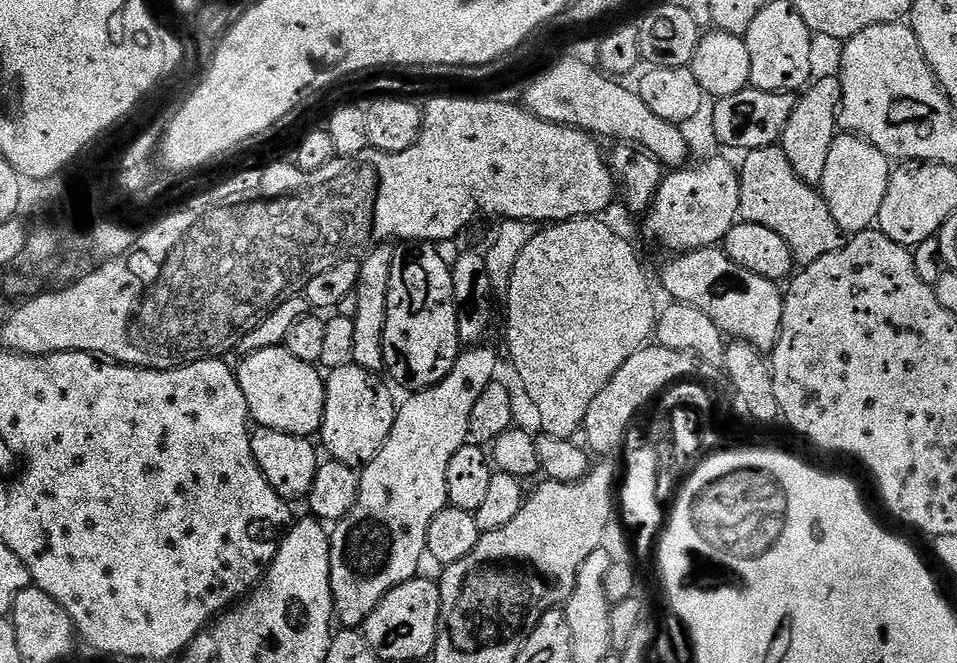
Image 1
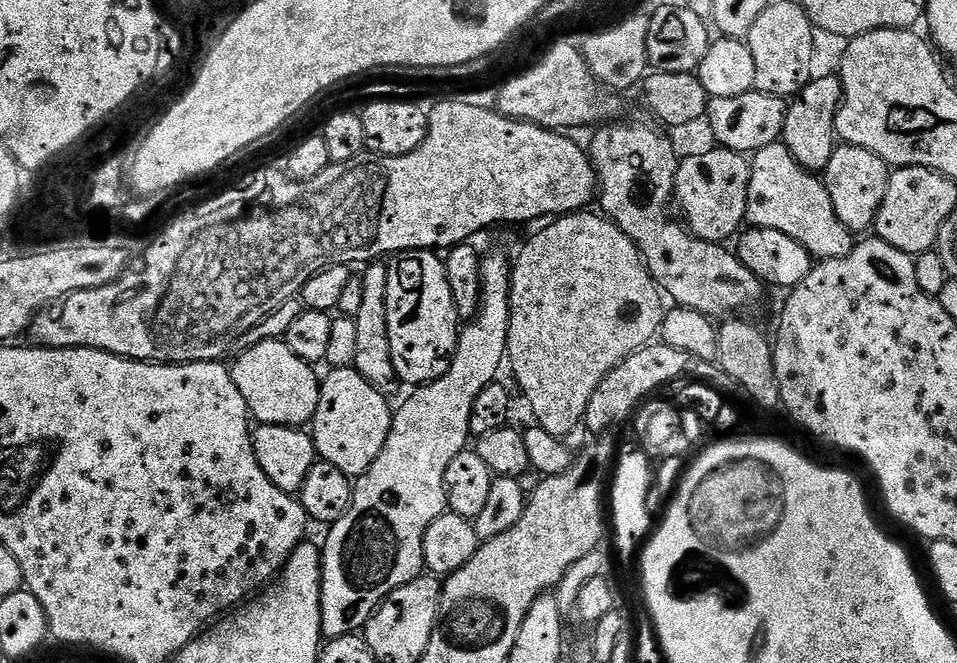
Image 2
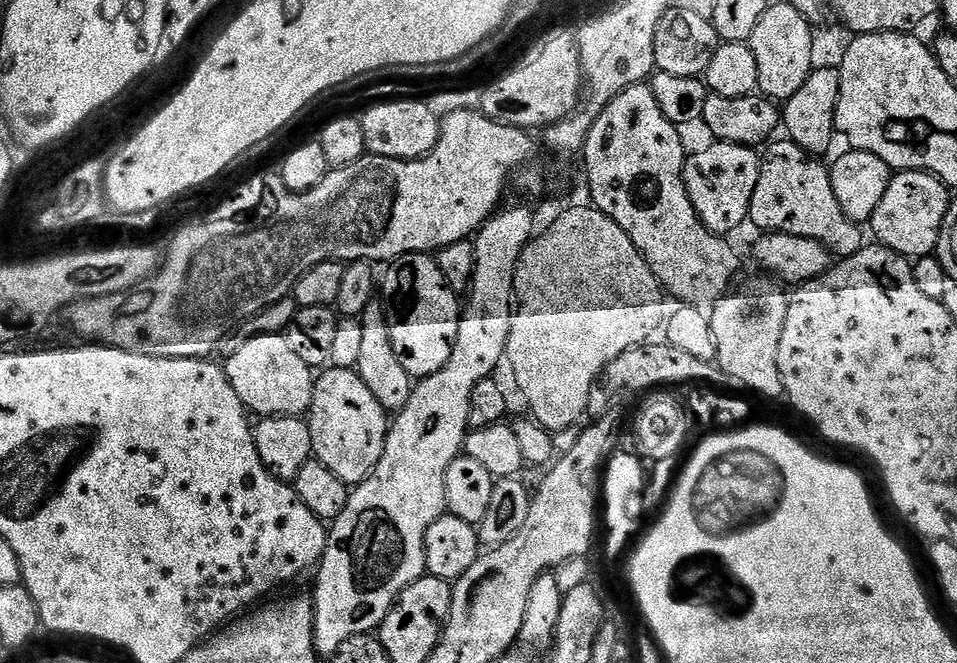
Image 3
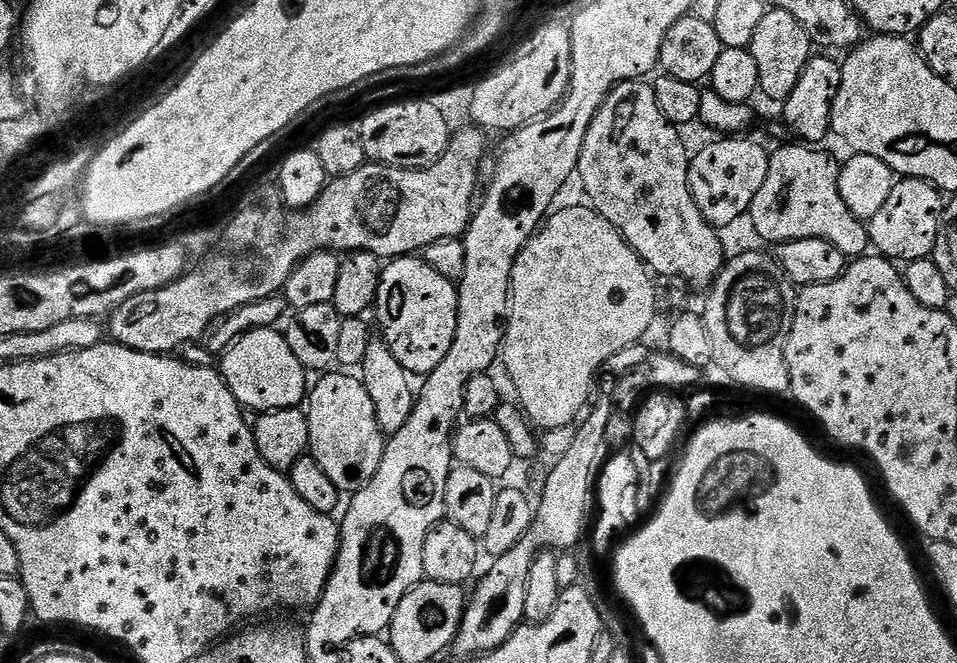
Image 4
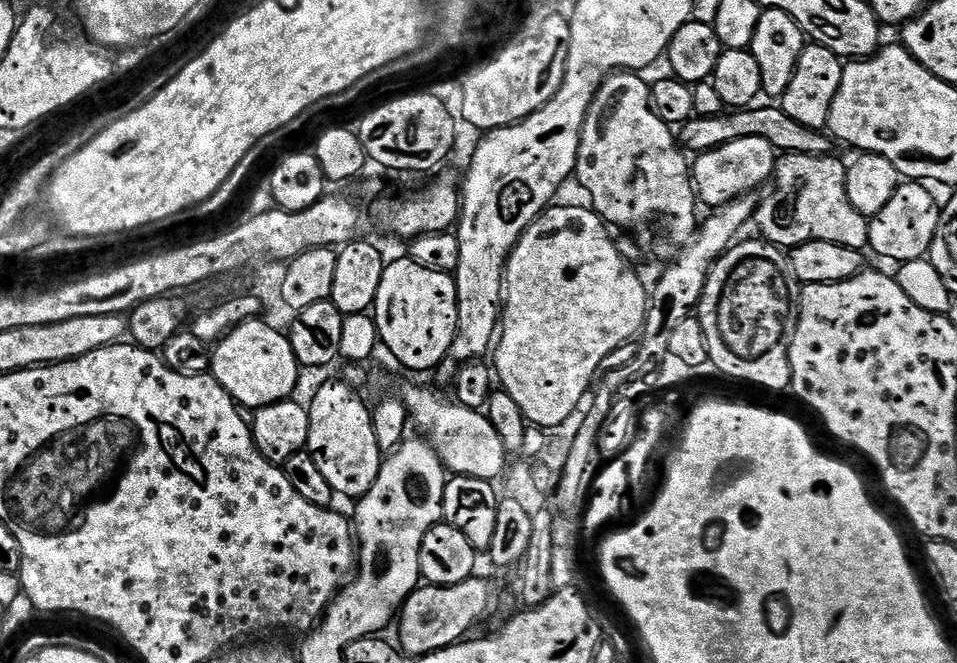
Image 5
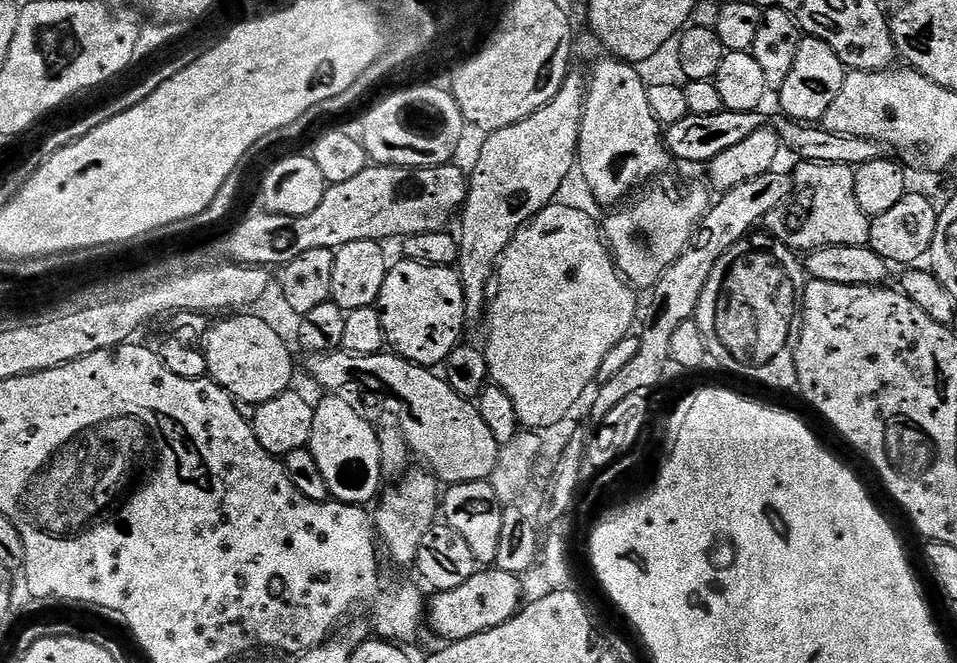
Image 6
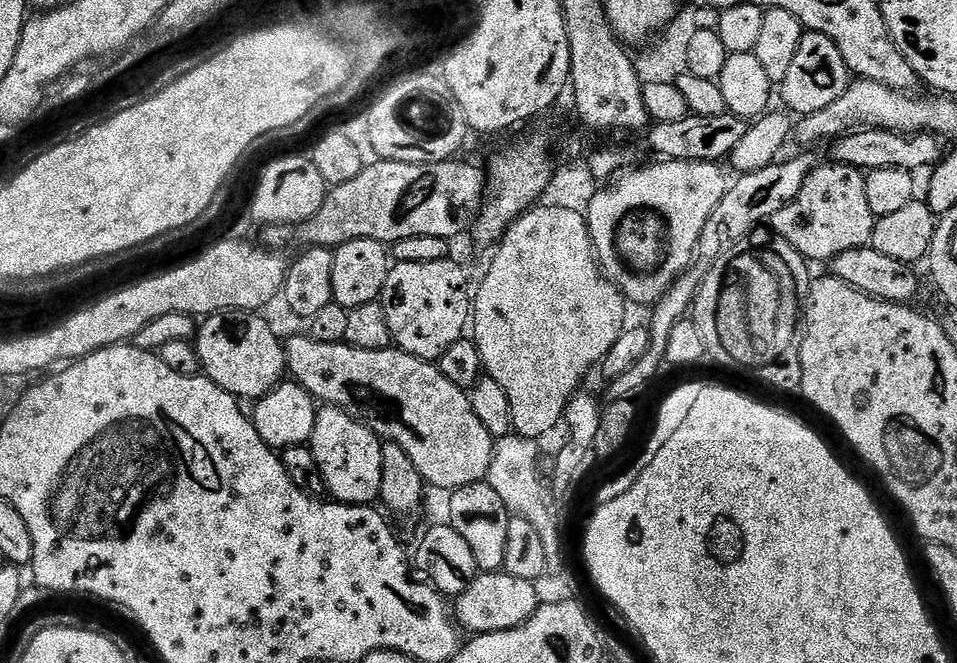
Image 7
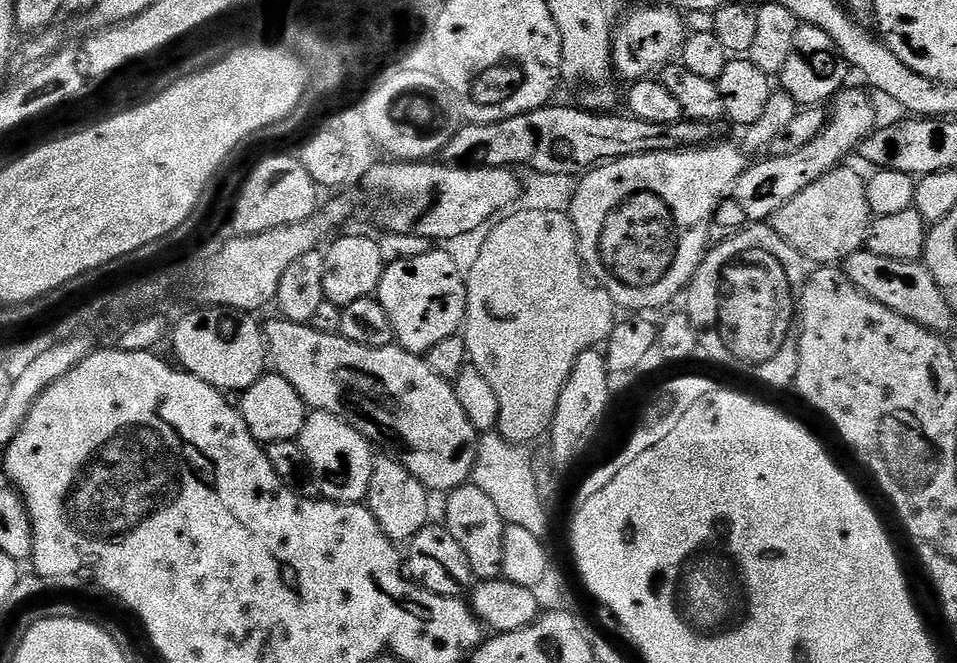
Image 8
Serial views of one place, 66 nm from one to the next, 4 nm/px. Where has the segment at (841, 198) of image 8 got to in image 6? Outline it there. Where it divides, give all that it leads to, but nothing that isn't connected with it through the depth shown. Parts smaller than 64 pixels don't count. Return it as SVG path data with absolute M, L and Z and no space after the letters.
M800 162L797 165L796 172L791 173L791 194L783 204L774 206L762 222L763 227L768 227L767 235L800 254L816 248L867 245L872 220L862 206L858 206L858 194L854 192L855 171L847 164Z

